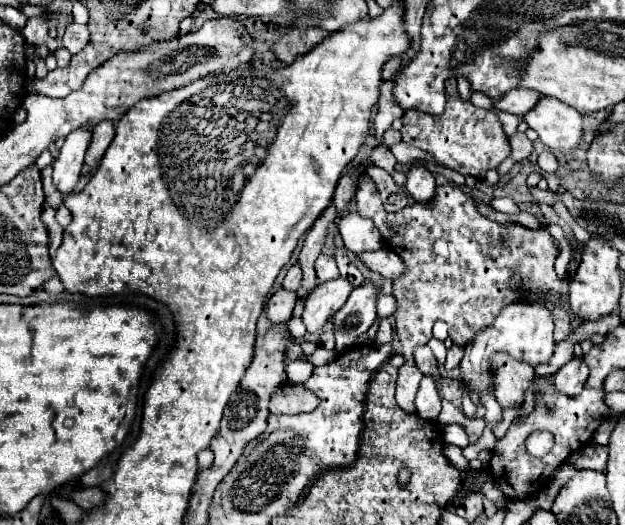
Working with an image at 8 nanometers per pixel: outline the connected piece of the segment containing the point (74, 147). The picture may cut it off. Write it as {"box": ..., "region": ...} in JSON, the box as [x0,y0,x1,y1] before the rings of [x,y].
{"box":[53,128,93,194],"region":[[[77,128],[65,138],[57,160],[53,162],[53,182],[61,194],[71,194],[75,190],[91,134],[93,132],[87,128]]]}

